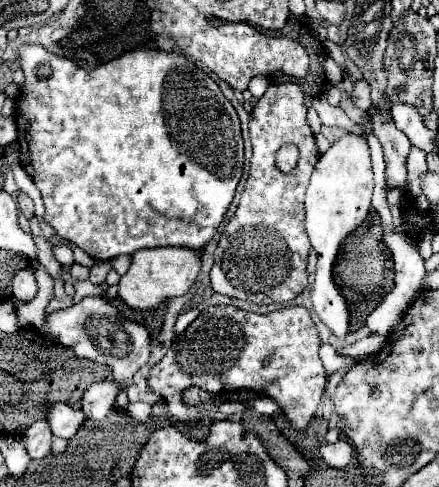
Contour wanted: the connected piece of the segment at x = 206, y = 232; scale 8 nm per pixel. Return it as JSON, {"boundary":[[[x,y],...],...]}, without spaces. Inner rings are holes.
{"boundary":[[[24,45],[20,47],[20,63],[26,75],[22,97],[18,103],[18,113],[16,113],[20,163],[42,193],[46,205],[44,221],[60,237],[76,243],[82,251],[86,251],[92,259],[98,261],[108,261],[118,255],[132,255],[140,249],[156,249],[156,247],[190,247],[202,251],[218,231],[218,225],[222,223],[224,213],[232,203],[236,185],[242,177],[242,165],[244,165],[244,141],[242,141],[240,121],[234,107],[222,95],[218,85],[186,57],[180,57],[178,53],[156,51],[156,49],[134,49],[92,71],[82,71],[66,57],[58,57],[38,45]],[[42,65],[52,67],[50,77],[38,77],[38,69]]]}

